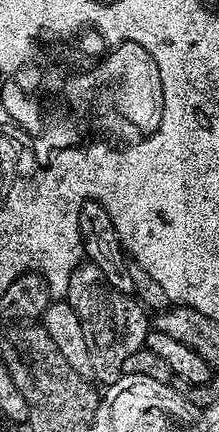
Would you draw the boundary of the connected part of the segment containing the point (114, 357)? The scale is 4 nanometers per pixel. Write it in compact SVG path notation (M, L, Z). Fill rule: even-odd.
M84 261L75 266L69 277L69 291L66 300L76 311L82 329L84 329L95 380L97 382L99 380L101 382L99 384L104 387L118 382L124 373L125 360L134 355L136 351L145 348L147 335L150 332L147 310L140 301L129 294L116 291L107 282L100 267L96 267L91 261Z

